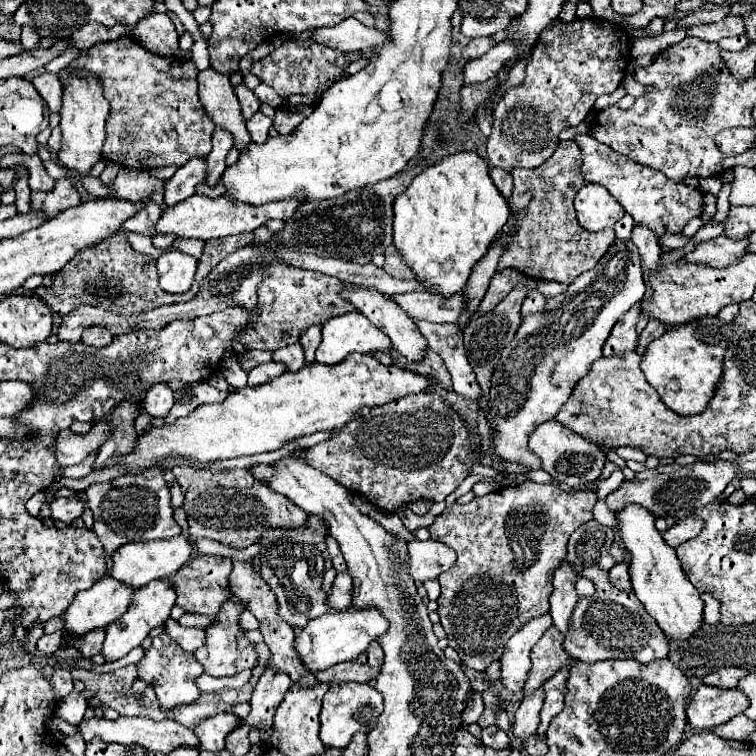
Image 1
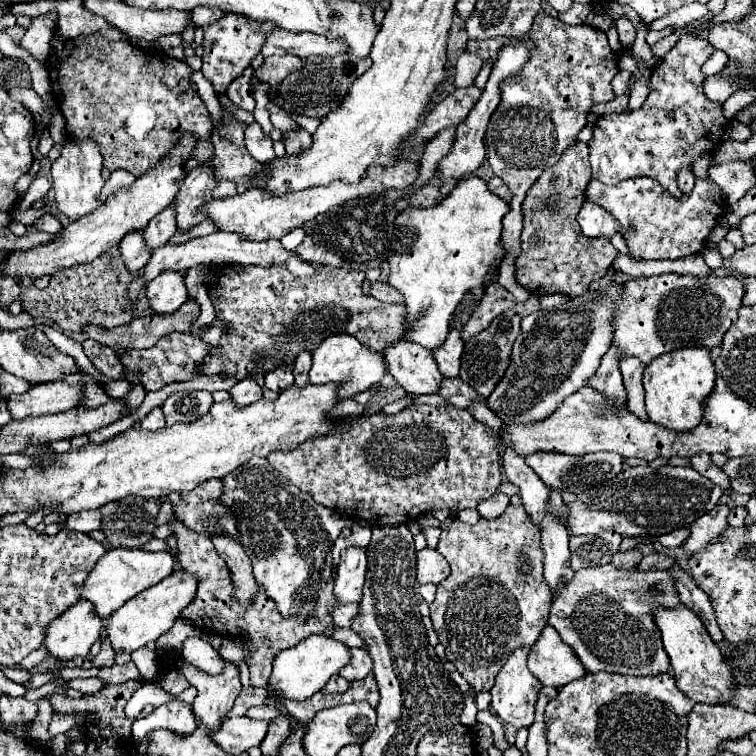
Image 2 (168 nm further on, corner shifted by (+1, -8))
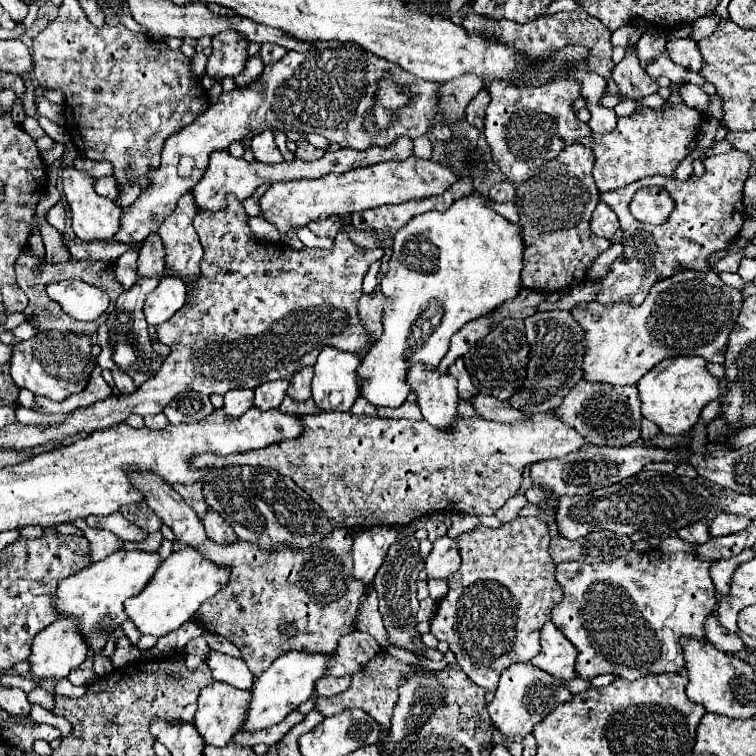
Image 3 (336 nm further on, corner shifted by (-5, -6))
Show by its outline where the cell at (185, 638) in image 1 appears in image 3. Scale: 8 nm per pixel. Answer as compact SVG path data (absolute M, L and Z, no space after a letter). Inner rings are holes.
M212 650L208 654L206 662L210 666L210 672L212 672L214 680L232 684L240 690L250 690L252 688L254 676L248 672L248 666L242 658L232 658L232 656L226 656L226 654L220 654L220 652Z

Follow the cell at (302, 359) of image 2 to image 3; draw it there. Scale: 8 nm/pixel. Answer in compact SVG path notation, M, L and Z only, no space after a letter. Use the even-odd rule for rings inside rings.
M302 368L290 378L290 386L286 390L286 396L290 396L296 402L304 402L310 398L310 382L312 382L312 368Z

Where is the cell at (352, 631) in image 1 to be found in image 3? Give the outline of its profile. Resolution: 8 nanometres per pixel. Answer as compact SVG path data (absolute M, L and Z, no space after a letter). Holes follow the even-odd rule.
M286 652L276 658L270 668L258 676L250 688L250 704L246 710L244 730L264 730L278 722L282 722L292 710L296 710L302 702L314 696L314 684L318 678L326 674L328 656L326 654L308 654L308 652Z

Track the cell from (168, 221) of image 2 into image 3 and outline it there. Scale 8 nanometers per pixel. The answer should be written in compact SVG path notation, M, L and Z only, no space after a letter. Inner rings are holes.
M150 236L140 250L138 256L138 276L146 278L146 276L154 276L160 278L164 276L164 246L160 236Z

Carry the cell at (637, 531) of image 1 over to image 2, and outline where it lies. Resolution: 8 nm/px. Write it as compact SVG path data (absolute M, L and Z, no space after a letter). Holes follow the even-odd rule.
M682 604L676 608L664 608L658 606L658 610L652 614L654 622L662 634L664 650L670 656L670 664L674 668L676 686L694 702L708 702L708 704L724 704L732 698L732 670L724 662L718 646L704 630L704 624L692 610L684 608Z

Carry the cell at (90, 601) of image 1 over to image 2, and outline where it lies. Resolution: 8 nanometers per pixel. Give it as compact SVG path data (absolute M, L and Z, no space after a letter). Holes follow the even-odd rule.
M82 598L50 622L44 646L60 660L72 660L74 656L86 658L92 644L98 642L104 626L106 622L92 610L92 604Z

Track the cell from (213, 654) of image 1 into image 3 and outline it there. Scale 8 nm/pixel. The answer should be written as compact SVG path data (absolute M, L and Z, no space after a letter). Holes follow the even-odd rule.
M212 682L198 696L198 710L194 726L210 746L226 746L240 730L246 704L250 702L248 690L238 690L224 682Z

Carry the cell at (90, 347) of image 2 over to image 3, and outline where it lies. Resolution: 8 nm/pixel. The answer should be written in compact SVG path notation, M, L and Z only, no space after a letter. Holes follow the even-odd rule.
M112 370L114 374L114 384L116 384L116 390L120 394L130 394L136 390L136 384L132 382L132 378L128 374L124 374L122 370Z

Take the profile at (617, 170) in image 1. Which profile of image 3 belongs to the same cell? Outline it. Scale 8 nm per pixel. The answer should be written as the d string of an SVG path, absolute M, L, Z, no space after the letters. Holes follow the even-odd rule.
M730 150L726 154L708 158L704 176L692 176L692 180L686 182L666 176L652 176L628 184L626 188L618 188L614 192L602 192L602 200L616 212L620 220L620 228L624 232L622 238L624 252L614 260L608 274L600 280L596 302L602 306L610 306L616 302L638 306L642 304L642 300L648 296L650 288L656 282L670 278L672 274L676 274L678 268L698 270L698 272L710 270L708 258L714 252L728 250L728 246L742 230L744 216L746 216L742 204L742 188L748 178L750 160L752 158L746 152ZM642 186L662 186L676 200L676 210L672 210L664 226L640 224L628 212L628 204L634 192ZM738 202L740 202L740 210L738 210Z

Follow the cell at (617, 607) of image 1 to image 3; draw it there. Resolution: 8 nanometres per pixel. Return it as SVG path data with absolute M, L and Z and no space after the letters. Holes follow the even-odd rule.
M660 550L628 552L626 556L600 562L562 562L556 566L556 580L562 588L562 602L552 610L552 622L564 632L564 636L578 650L576 674L578 678L590 680L600 674L614 674L626 680L638 680L650 674L680 672L684 668L682 638L706 640L704 622L718 608L716 588L710 578L710 560L702 560L698 554L674 552L666 554Z

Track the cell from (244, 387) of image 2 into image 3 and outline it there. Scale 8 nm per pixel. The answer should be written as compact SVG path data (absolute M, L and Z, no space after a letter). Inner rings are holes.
M230 390L224 394L224 412L232 418L240 418L248 408L252 408L254 390Z

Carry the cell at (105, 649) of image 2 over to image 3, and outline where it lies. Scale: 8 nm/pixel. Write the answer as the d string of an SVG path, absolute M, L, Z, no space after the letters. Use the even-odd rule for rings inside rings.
M124 636L124 638L118 640L116 650L114 650L114 654L110 656L110 662L112 662L116 668L124 668L126 664L132 664L132 662L140 660L140 656L142 656L142 652Z

